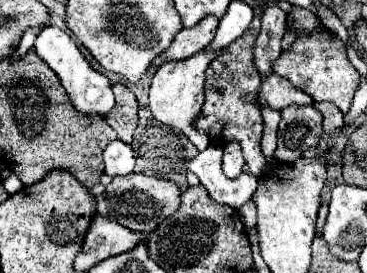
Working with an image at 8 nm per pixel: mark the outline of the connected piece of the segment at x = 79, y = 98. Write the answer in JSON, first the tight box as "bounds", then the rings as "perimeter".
{"bounds":[33,27,115,115],"perimeter":[[[43,27],[43,31],[37,35],[33,51],[59,75],[61,85],[65,87],[65,91],[71,97],[71,103],[75,105],[77,111],[87,113],[87,115],[105,115],[107,111],[111,111],[111,107],[115,105],[115,96],[111,90],[111,81],[107,75],[95,71],[89,61],[83,57],[83,53],[79,51],[79,47],[73,43],[73,39],[57,27]]]}

